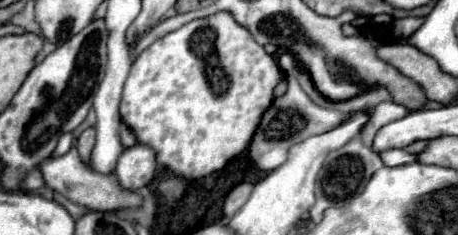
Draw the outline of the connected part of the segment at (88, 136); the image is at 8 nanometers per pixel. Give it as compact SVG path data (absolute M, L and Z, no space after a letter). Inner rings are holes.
M87 127L81 137L77 139L77 149L79 149L79 155L81 159L87 163L89 161L89 155L91 155L91 149L95 145L95 127Z

